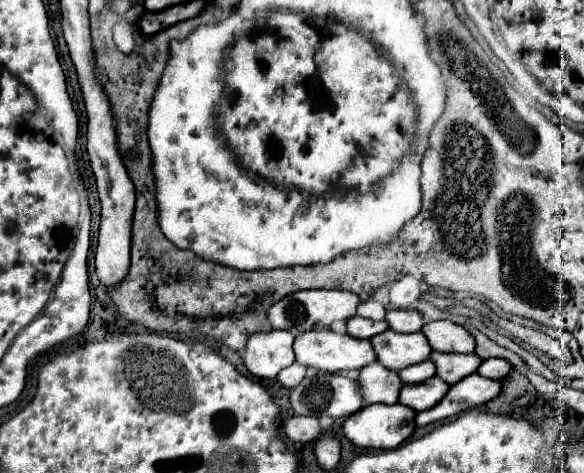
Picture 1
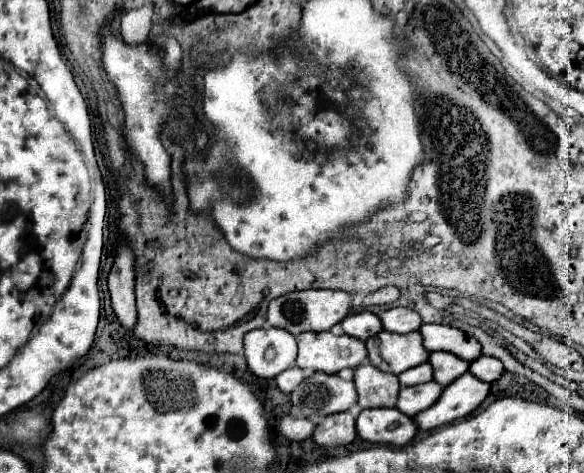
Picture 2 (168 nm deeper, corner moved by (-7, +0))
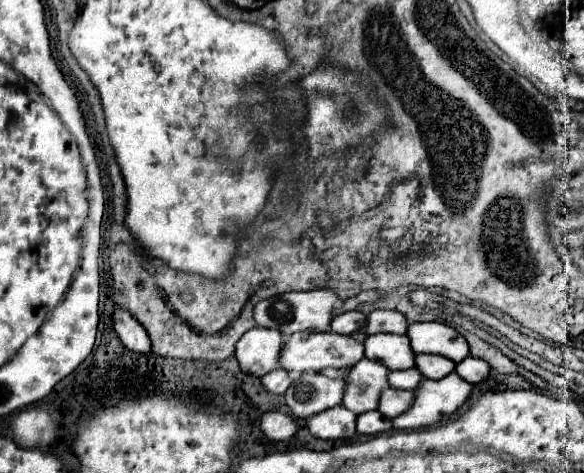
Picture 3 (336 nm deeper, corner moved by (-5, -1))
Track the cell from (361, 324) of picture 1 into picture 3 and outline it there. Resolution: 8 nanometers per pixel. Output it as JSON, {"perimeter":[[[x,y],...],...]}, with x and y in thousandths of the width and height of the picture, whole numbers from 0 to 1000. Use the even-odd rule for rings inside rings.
{"perimeter":[[[592,658],[582,662],[568,674],[568,700],[582,704],[582,708],[606,708],[627,679],[627,666],[616,658]]]}

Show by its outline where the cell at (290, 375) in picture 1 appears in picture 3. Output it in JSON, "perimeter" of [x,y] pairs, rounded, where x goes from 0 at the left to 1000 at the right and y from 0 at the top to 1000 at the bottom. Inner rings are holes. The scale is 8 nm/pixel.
{"perimeter":[[[473,780],[473,784],[462,784],[449,797],[449,814],[462,827],[462,831],[473,831],[473,835],[483,835],[493,818],[497,818],[497,797],[486,780]]]}

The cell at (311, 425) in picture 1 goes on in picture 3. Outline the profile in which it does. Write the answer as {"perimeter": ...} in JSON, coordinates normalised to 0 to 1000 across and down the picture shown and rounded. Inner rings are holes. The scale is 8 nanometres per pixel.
{"perimeter":[[[459,869],[445,882],[445,907],[459,928],[486,932],[507,915],[507,894],[500,890],[500,882],[486,877],[486,873]]]}

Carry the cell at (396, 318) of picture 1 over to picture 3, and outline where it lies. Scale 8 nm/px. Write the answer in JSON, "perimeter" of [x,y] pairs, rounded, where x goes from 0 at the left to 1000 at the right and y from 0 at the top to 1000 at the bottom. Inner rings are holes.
{"perimeter":[[[637,658],[627,666],[627,683],[623,683],[623,700],[613,700],[606,712],[610,717],[627,717],[630,708],[644,708],[644,704],[682,704],[682,708],[695,708],[699,700],[699,679],[685,658]]]}

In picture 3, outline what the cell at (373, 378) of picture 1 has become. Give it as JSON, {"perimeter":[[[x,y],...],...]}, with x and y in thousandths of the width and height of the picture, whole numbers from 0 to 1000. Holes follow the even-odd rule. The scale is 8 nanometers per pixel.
{"perimeter":[[[620,759],[596,780],[586,856],[610,877],[647,860],[651,831],[664,818],[664,780],[637,759]]]}

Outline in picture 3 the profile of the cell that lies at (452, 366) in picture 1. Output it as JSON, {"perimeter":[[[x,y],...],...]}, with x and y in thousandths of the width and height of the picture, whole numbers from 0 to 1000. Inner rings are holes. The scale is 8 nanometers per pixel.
{"perimeter":[[[712,751],[712,780],[729,797],[729,801],[757,801],[767,789],[777,784],[774,759],[760,759],[757,751]]]}

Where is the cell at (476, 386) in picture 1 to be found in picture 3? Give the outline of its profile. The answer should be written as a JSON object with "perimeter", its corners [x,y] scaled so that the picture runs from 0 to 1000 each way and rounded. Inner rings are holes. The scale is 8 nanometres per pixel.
{"perimeter":[[[777,784],[753,805],[729,801],[709,827],[709,852],[699,869],[671,886],[675,907],[719,907],[750,894],[764,877],[781,873],[801,844],[808,814]]]}

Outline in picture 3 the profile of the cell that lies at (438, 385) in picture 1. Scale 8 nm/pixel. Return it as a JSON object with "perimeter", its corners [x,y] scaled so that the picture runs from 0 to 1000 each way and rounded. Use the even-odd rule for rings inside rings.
{"perimeter":[[[658,822],[651,835],[651,852],[647,865],[658,882],[671,886],[685,873],[692,873],[702,852],[709,848],[709,831],[705,827],[685,827],[685,822]]]}

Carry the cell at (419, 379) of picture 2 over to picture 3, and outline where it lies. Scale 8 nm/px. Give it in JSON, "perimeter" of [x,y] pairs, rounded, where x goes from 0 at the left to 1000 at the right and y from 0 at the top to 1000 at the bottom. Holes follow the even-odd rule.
{"perimeter":[[[712,776],[692,780],[692,784],[668,784],[664,789],[664,810],[675,822],[702,822],[702,827],[709,827],[723,801],[726,797],[723,797],[723,789]]]}

